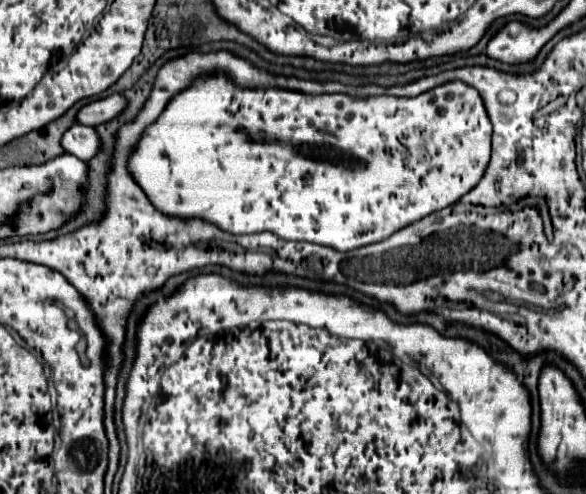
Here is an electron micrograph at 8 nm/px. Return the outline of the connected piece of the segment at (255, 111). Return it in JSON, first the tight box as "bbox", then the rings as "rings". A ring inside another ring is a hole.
{"bbox":[127,72,493,252],"rings":[[[205,72],[199,74],[185,90],[175,94],[161,116],[149,124],[141,138],[135,142],[129,158],[127,158],[127,170],[131,178],[141,186],[141,190],[147,194],[149,202],[157,206],[157,210],[165,216],[179,218],[179,220],[205,220],[213,226],[221,228],[229,234],[257,234],[257,232],[273,232],[281,240],[293,240],[293,242],[311,242],[319,246],[333,248],[337,252],[349,252],[361,246],[369,246],[375,242],[381,242],[395,234],[397,230],[423,220],[425,216],[443,210],[447,206],[453,206],[459,202],[473,186],[479,184],[479,180],[485,176],[485,170],[491,160],[491,134],[493,126],[485,108],[485,102],[481,94],[461,82],[453,80],[441,86],[435,86],[415,98],[403,98],[403,96],[351,96],[351,94],[303,94],[297,90],[283,90],[283,88],[247,88],[237,86],[231,76],[225,72]],[[307,186],[329,186],[321,190],[321,194],[307,194],[311,188]]]}

